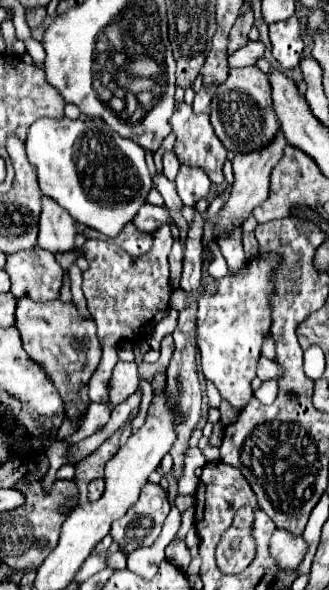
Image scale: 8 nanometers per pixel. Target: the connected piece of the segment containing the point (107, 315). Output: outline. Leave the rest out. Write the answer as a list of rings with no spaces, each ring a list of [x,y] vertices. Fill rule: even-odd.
[[[167,224],[159,226],[153,232],[153,246],[143,256],[129,256],[117,244],[109,240],[91,240],[83,244],[83,254],[89,262],[89,268],[83,272],[83,294],[87,298],[87,308],[97,322],[97,334],[103,344],[103,358],[89,380],[89,398],[91,402],[109,402],[105,380],[111,378],[111,370],[117,364],[117,342],[123,340],[145,340],[155,324],[165,316],[171,298],[169,284],[169,264],[167,256],[171,252],[173,236]]]

